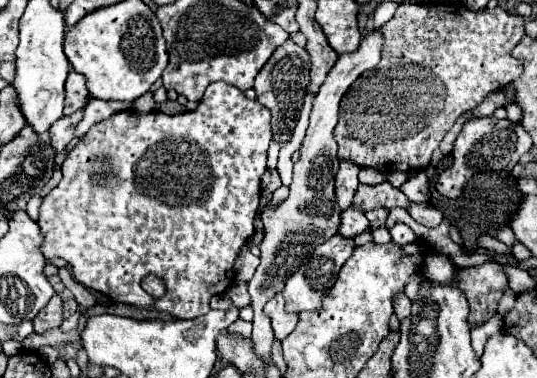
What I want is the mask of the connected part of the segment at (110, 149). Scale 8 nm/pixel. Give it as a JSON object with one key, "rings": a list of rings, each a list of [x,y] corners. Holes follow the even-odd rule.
{"rings":[[[214,82],[210,88],[206,88],[204,98],[200,100],[198,108],[196,108],[196,110],[192,110],[192,112],[182,112],[182,114],[176,114],[176,116],[168,116],[168,114],[162,114],[162,112],[138,114],[138,112],[134,112],[134,110],[124,110],[124,112],[112,114],[110,118],[106,118],[106,120],[102,120],[102,122],[94,124],[94,126],[86,132],[86,136],[80,140],[80,144],[78,144],[78,146],[68,154],[66,162],[62,164],[62,174],[64,174],[64,176],[62,176],[60,184],[58,184],[54,190],[50,190],[50,192],[48,192],[48,196],[46,196],[46,198],[44,198],[44,202],[42,202],[42,206],[40,206],[40,218],[38,218],[38,224],[40,224],[42,234],[44,234],[42,254],[44,254],[48,260],[50,260],[50,258],[54,258],[54,256],[64,258],[64,260],[72,266],[72,270],[74,270],[74,278],[76,278],[80,284],[84,284],[84,286],[86,286],[86,288],[90,288],[90,290],[102,292],[102,294],[106,294],[106,296],[114,298],[116,302],[124,302],[124,304],[130,304],[130,306],[136,306],[136,308],[154,308],[154,310],[160,310],[160,312],[168,312],[168,314],[172,314],[172,316],[174,316],[174,318],[178,318],[178,320],[190,320],[190,318],[204,316],[206,312],[210,312],[210,298],[212,298],[212,296],[216,296],[216,294],[222,294],[222,292],[224,292],[224,290],[234,282],[234,260],[236,260],[236,256],[238,256],[238,252],[240,252],[242,244],[244,244],[244,242],[254,234],[254,220],[256,220],[256,212],[258,212],[258,204],[260,204],[260,178],[262,178],[262,174],[266,172],[266,152],[268,152],[270,142],[272,142],[270,112],[268,112],[262,104],[258,104],[256,100],[248,100],[248,98],[244,96],[244,92],[240,92],[238,88],[234,88],[234,86],[226,84],[226,82]],[[148,274],[158,276],[158,278],[166,284],[166,294],[164,294],[162,298],[154,298],[154,296],[150,296],[150,294],[140,286],[140,282],[142,282]]]}

